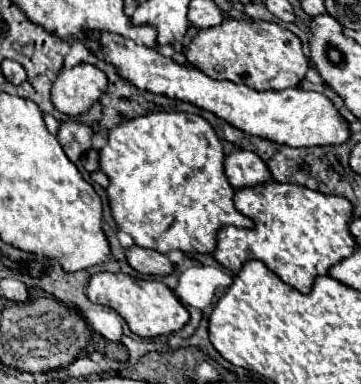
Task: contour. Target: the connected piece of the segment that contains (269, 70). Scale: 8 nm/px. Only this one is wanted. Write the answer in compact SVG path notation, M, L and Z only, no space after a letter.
M226 17L218 27L198 31L186 49L186 59L212 79L244 83L256 91L298 87L308 71L308 59L302 53L302 43L292 31L276 23L252 19L238 21L232 17Z

